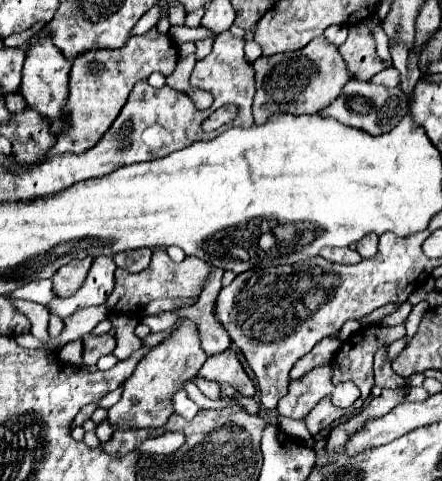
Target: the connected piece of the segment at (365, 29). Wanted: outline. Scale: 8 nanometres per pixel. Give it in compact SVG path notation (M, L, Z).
M356 23L350 27L348 39L340 45L340 53L354 79L370 81L372 75L384 69L382 59L376 55L370 23Z

